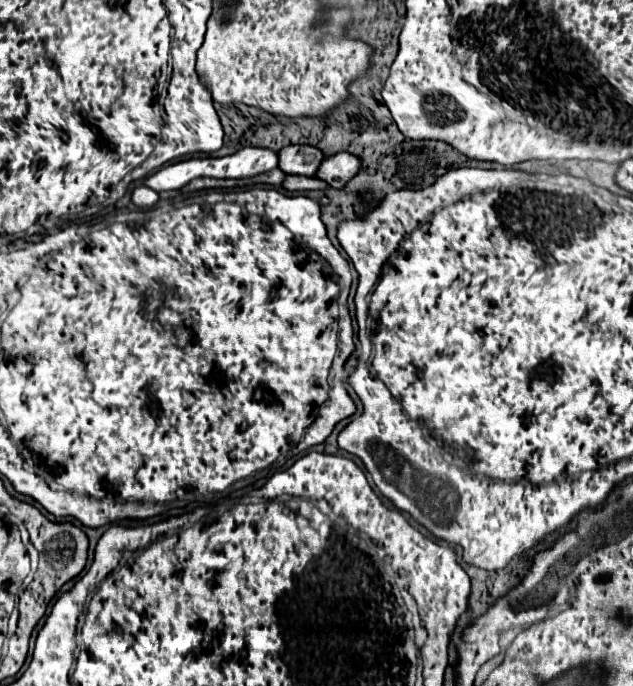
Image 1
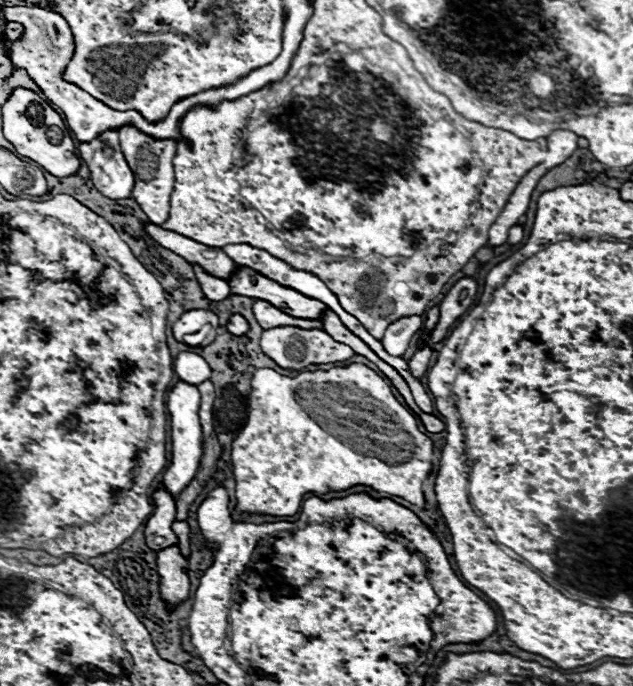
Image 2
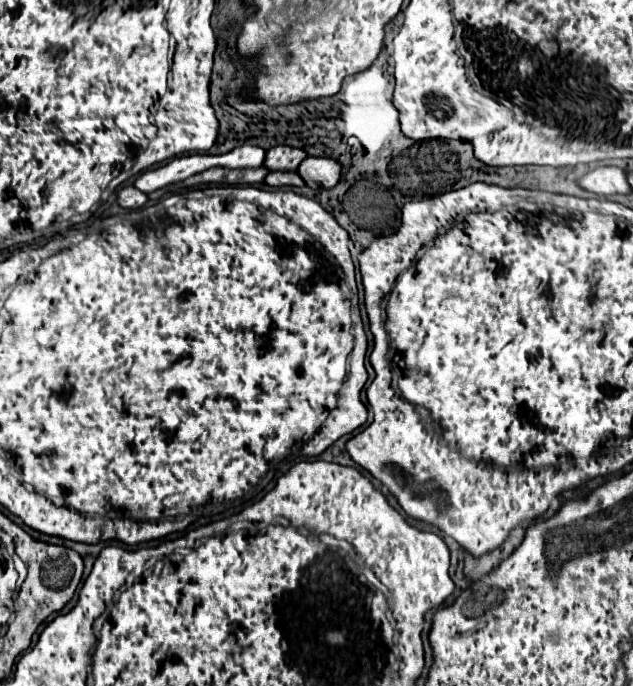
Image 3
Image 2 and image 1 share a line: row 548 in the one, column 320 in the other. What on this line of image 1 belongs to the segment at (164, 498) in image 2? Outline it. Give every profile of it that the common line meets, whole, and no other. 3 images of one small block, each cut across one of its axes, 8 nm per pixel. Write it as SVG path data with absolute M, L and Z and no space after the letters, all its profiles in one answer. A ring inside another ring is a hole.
M286 146L278 152L278 168L284 174L314 176L324 154L314 146Z

